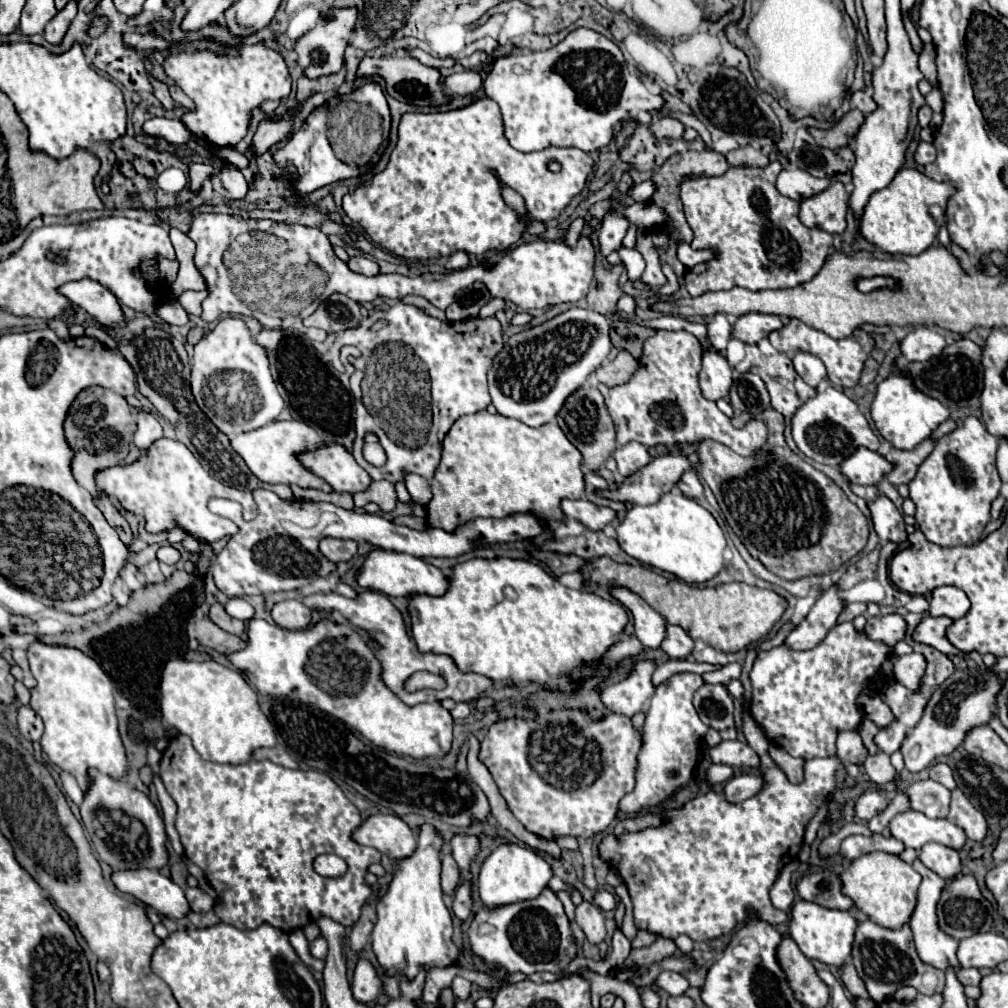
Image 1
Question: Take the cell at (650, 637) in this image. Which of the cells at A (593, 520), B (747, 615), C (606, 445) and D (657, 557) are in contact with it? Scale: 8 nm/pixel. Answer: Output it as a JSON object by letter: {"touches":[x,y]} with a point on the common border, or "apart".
{"A":"apart","B":{"touches":[641,597]},"C":"apart","D":"apart"}

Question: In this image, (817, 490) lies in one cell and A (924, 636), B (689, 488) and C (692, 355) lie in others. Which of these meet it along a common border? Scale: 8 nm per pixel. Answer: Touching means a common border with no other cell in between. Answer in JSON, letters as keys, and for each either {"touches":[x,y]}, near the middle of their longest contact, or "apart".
{"A":"apart","B":{"touches":[699,476]},"C":{"touches":[761,446]}}

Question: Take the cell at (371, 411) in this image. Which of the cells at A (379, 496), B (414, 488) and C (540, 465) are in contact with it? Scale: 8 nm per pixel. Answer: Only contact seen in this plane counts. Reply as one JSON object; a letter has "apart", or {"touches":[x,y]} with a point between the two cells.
{"A":{"touches":[385,479]},"B":{"touches":[416,474]},"C":{"touches":[445,436]}}

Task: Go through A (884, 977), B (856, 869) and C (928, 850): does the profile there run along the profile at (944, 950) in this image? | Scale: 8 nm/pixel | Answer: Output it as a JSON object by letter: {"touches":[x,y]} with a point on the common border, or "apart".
{"A":{"touches":[917,952]},"B":{"touches":[916,891]},"C":{"touches":[931,869]}}

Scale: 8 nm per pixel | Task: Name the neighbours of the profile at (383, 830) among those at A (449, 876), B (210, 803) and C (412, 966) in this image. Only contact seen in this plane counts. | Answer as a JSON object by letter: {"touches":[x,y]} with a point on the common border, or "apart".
{"A":"apart","B":{"touches":[360,843]},"C":{"touches":[413,850]}}

